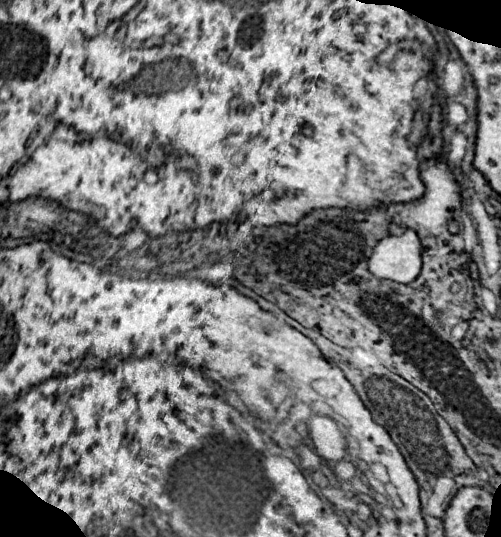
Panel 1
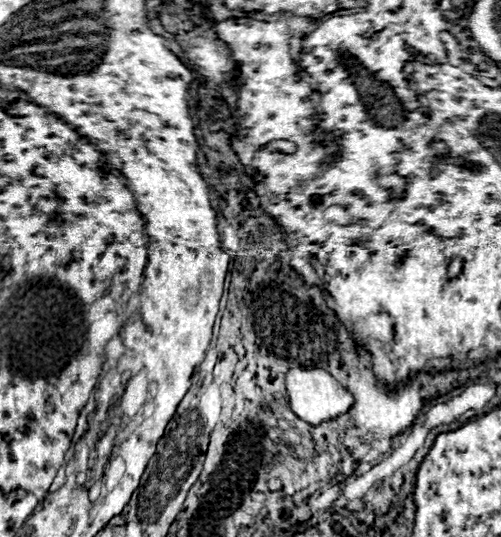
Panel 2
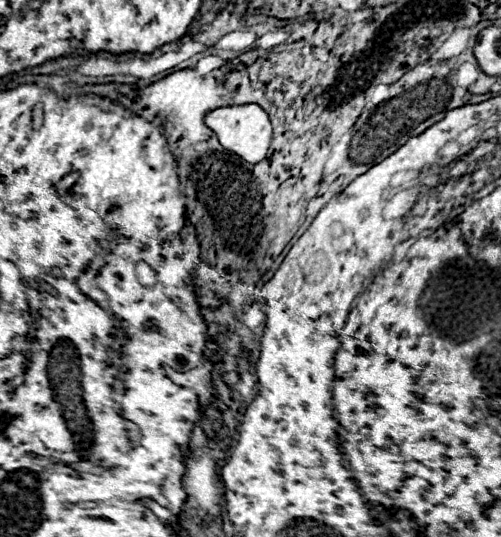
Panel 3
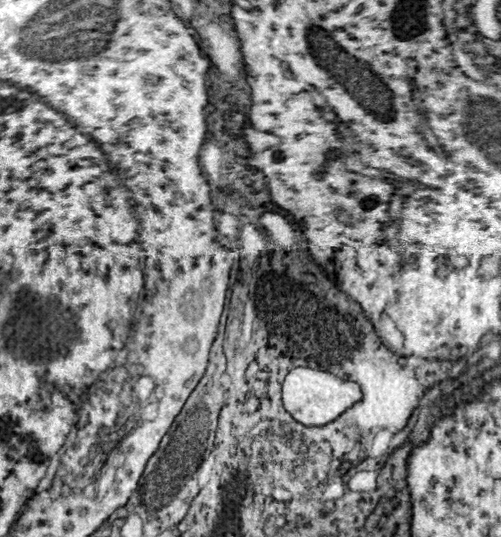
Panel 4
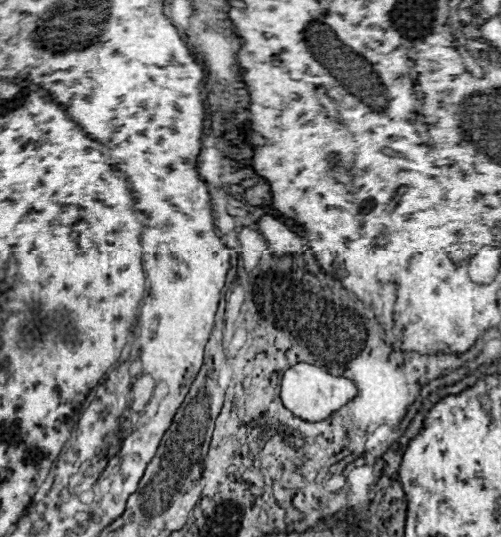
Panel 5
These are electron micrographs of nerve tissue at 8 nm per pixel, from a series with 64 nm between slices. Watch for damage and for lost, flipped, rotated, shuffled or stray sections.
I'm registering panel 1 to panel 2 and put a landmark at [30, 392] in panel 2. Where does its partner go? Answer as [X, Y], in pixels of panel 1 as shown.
[269, 522]

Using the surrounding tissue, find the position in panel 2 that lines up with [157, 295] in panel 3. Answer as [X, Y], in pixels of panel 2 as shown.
[316, 207]

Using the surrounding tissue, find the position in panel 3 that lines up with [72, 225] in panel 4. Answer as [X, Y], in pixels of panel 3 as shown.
[390, 378]

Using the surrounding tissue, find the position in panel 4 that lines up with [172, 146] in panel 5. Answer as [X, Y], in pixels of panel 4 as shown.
[176, 144]

